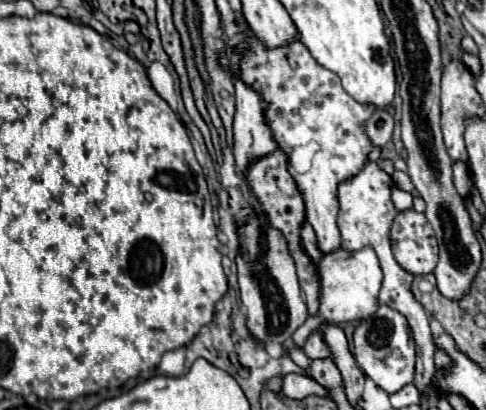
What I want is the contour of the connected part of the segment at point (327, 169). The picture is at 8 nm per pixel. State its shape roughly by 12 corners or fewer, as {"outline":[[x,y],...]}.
{"outline":[[250,33],[242,79],[270,103],[320,251],[342,245],[336,187],[372,151],[374,109],[306,53]]}

